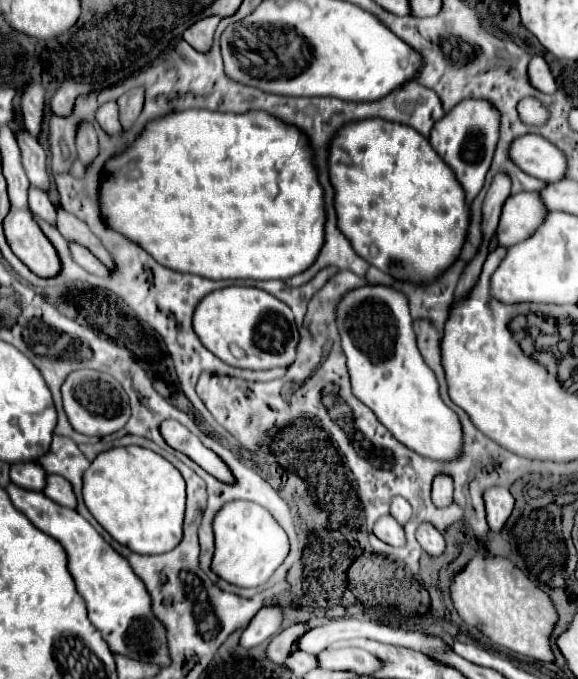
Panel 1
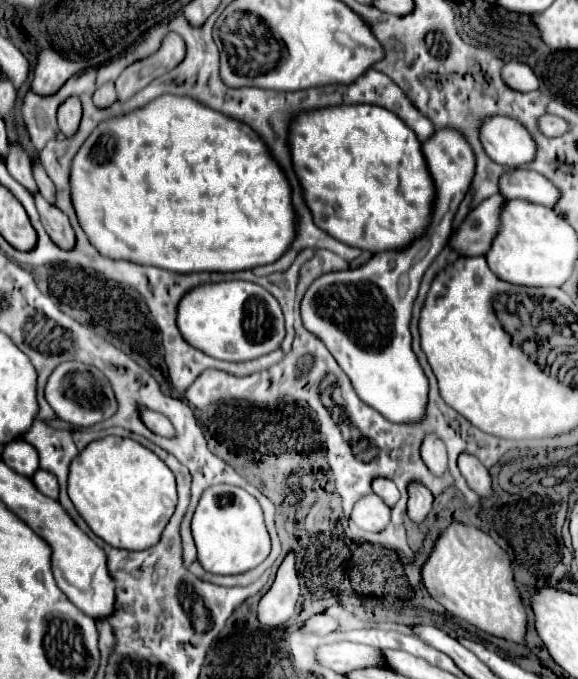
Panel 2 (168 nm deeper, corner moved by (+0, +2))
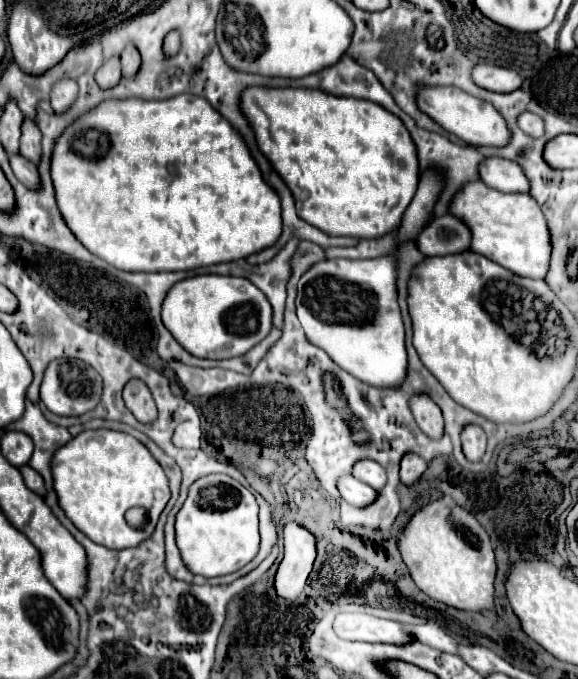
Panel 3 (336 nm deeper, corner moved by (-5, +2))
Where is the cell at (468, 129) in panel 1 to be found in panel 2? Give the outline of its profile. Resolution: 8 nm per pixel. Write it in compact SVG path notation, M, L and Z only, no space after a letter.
M439 128L425 140L423 154L435 180L437 200L429 234L405 252L383 252L367 264L317 278L301 302L305 328L319 336L349 376L357 396L389 422L417 424L427 416L429 380L411 348L411 312L419 282L453 234L455 212L475 178L475 152L455 128Z

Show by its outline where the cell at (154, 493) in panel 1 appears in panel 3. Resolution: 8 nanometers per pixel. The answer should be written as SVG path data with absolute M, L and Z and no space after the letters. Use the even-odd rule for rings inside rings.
M108 428L84 430L54 452L50 468L58 504L64 514L82 534L106 548L122 550L146 540L154 532L158 516L170 498L168 478L162 466L142 442L126 432ZM134 506L146 510L142 528L132 528L124 518Z

